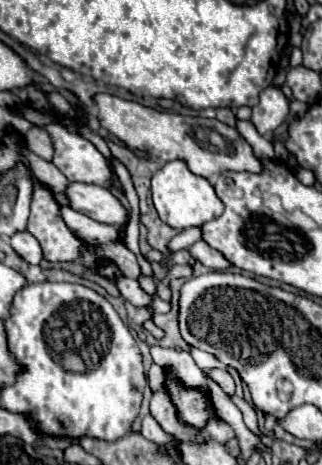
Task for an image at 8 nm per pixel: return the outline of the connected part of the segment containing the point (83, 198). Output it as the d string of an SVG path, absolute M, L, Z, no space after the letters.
M70 183L66 195L72 203L72 209L88 215L94 221L124 227L130 219L130 211L106 187Z

